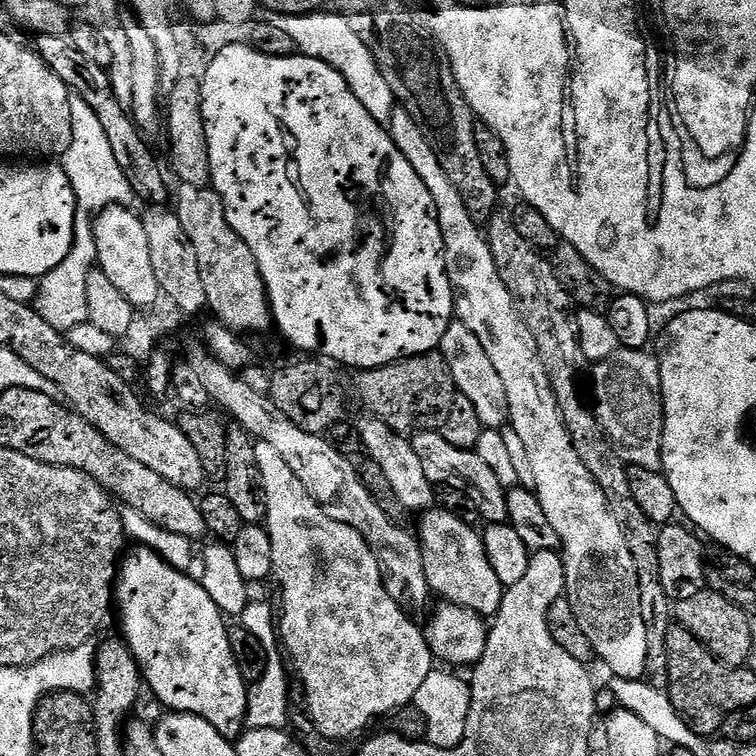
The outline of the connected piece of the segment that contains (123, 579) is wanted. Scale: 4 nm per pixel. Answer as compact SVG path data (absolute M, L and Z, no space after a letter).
M143 546L133 548L133 552L130 553L131 551L129 551L119 565L118 579L114 585L114 604L118 612L120 608L120 624L124 627L123 639L127 640L128 649L136 655L136 661L140 664L140 670L147 687L148 684L152 687L153 694L168 707L168 710L186 710L198 718L206 718L206 722L210 722L210 726L214 726L218 730L218 734L222 734L228 740L235 741L246 728L249 685L246 682L244 684L244 676L240 673L240 664L236 661L236 652L232 649L232 640L228 637L227 626L224 625L225 613L215 604L213 598L210 598L210 594L207 593L199 579L191 580L188 574L173 568L159 553L152 551L151 548Z

